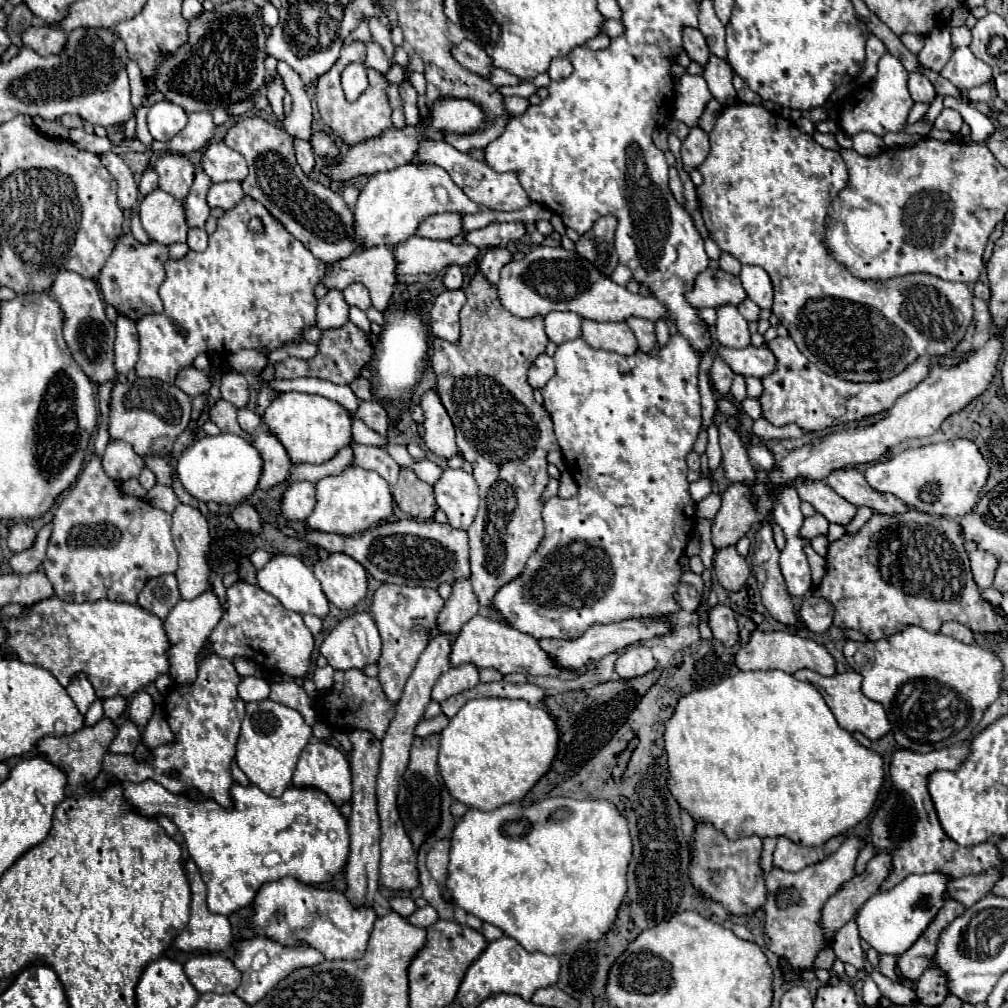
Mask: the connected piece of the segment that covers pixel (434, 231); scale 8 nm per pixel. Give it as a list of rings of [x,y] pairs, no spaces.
[[[436,213],[426,217],[420,227],[418,233],[420,237],[428,237],[428,239],[452,239],[456,235],[460,235],[464,231],[464,215],[462,213]]]

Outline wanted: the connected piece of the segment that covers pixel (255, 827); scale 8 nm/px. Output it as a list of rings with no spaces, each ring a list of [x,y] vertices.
[[[152,779],[122,783],[122,787],[126,801],[138,813],[146,817],[162,813],[178,825],[206,883],[212,913],[230,915],[250,905],[264,881],[276,881],[284,875],[292,875],[306,885],[326,883],[348,859],[346,819],[328,795],[318,789],[288,787],[282,797],[270,797],[256,785],[242,787],[234,783],[234,809],[226,811],[214,801],[192,801],[186,795],[174,795]]]

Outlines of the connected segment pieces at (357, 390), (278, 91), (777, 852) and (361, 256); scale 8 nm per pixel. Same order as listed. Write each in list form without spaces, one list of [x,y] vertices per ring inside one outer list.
[[[358,377],[356,381],[350,383],[350,389],[354,391],[354,395],[362,401],[372,401],[374,395],[372,395],[372,389],[370,389],[370,381],[364,379],[364,377]]]
[[[276,73],[276,81],[272,81],[272,85],[268,85],[268,89],[264,89],[264,91],[266,91],[266,97],[268,97],[268,101],[270,101],[270,107],[272,107],[274,115],[276,115],[278,119],[284,119],[282,99],[284,99],[284,95],[286,95],[286,87],[284,87],[284,83],[282,83],[282,79],[280,79],[278,73]]]
[[[836,835],[826,845],[812,849],[812,847],[796,845],[786,837],[778,837],[778,845],[774,849],[774,867],[784,871],[800,871],[834,853],[842,841],[844,841],[844,835]]]
[[[378,245],[378,247],[364,249],[364,251],[356,251],[350,257],[328,265],[322,283],[328,289],[338,289],[338,291],[344,291],[350,283],[362,283],[370,291],[372,305],[378,311],[384,311],[388,307],[388,301],[390,301],[394,289],[396,289],[396,259],[394,259],[392,249],[394,247],[390,247],[390,245]]]

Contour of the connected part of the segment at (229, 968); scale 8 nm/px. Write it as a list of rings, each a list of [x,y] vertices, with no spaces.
[[[198,955],[184,965],[184,973],[198,993],[232,993],[240,985],[240,971],[222,955]]]

